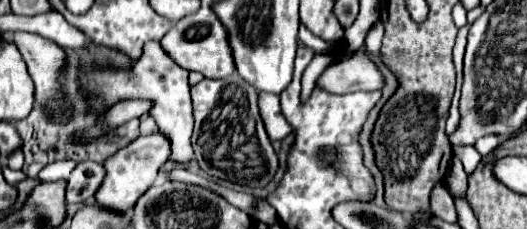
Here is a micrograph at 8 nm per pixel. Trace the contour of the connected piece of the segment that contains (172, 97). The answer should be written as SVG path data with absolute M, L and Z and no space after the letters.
M147 42L143 48L143 56L133 62L131 72L115 72L115 70L99 70L91 72L89 78L89 90L97 94L95 108L101 106L113 106L123 100L153 100L155 106L151 110L151 116L157 120L159 130L169 138L171 144L171 160L179 164L187 164L193 160L191 150L191 132L193 132L193 114L191 114L191 96L189 96L189 72L183 70L169 54L161 48L159 42Z

